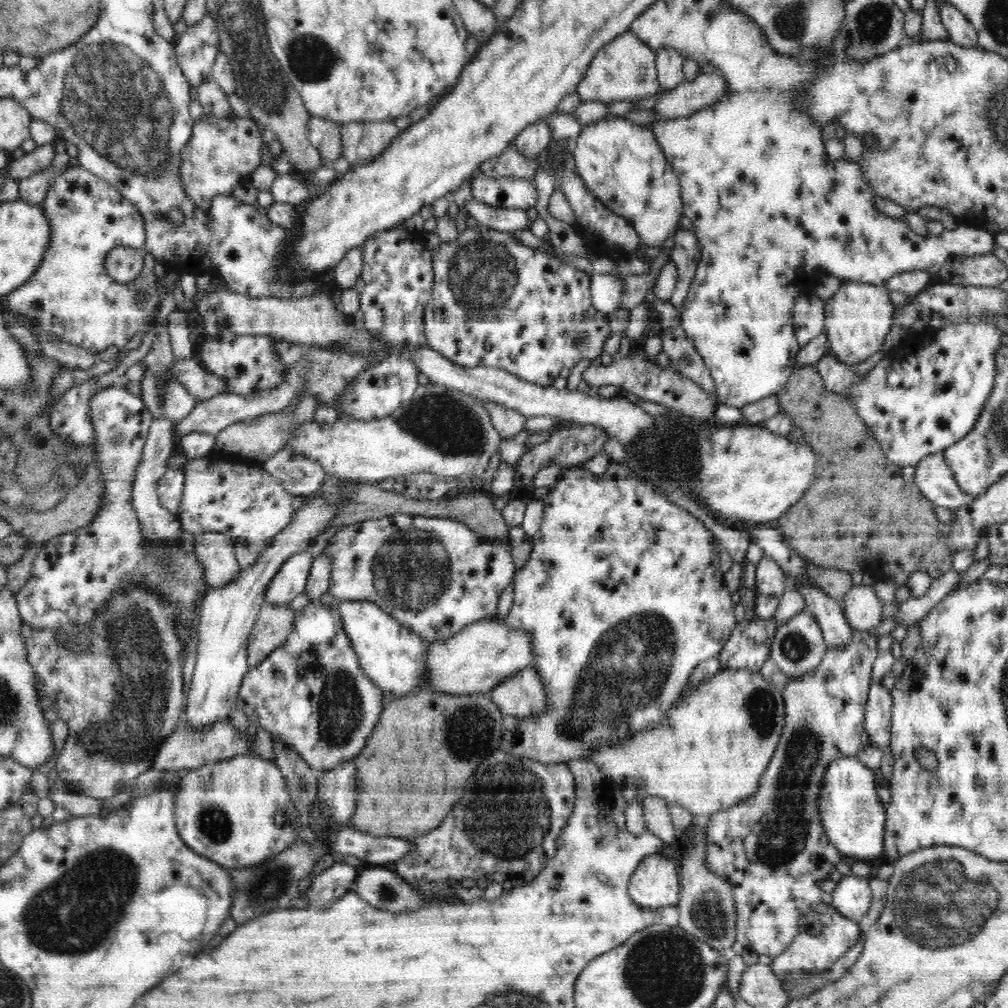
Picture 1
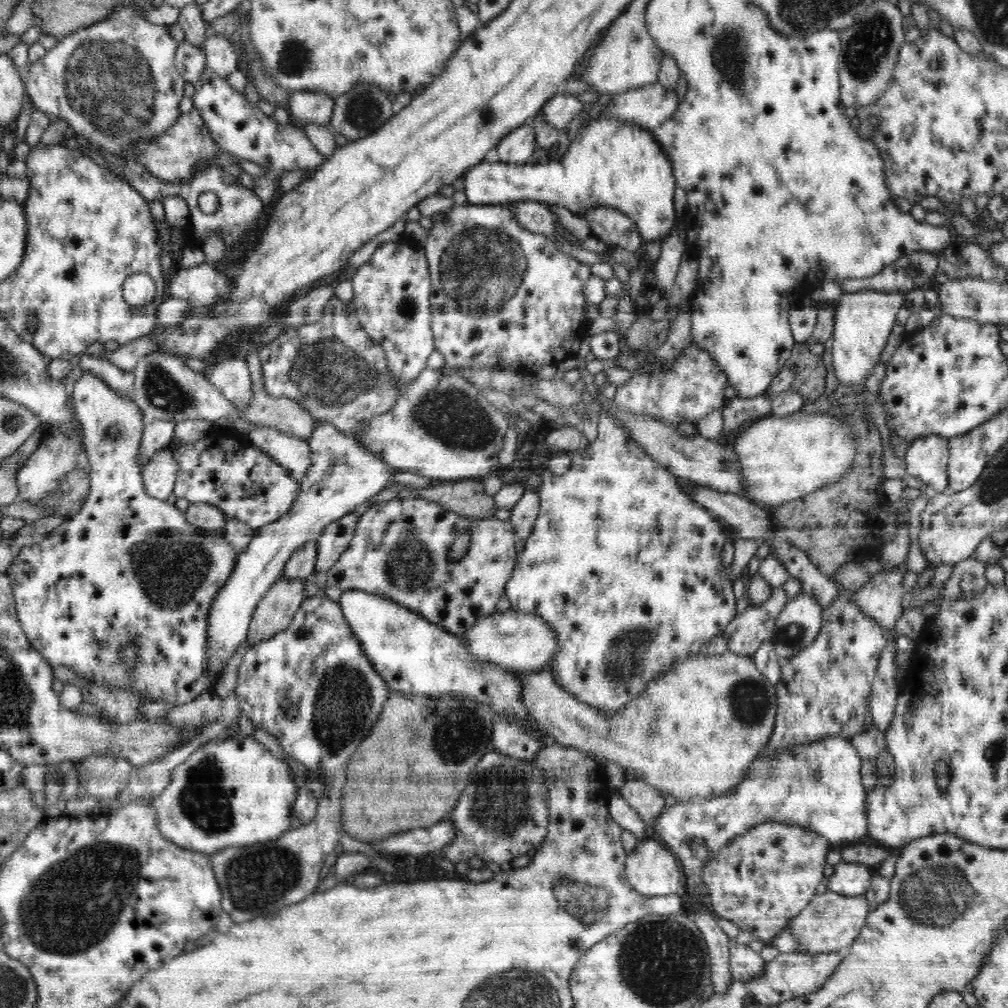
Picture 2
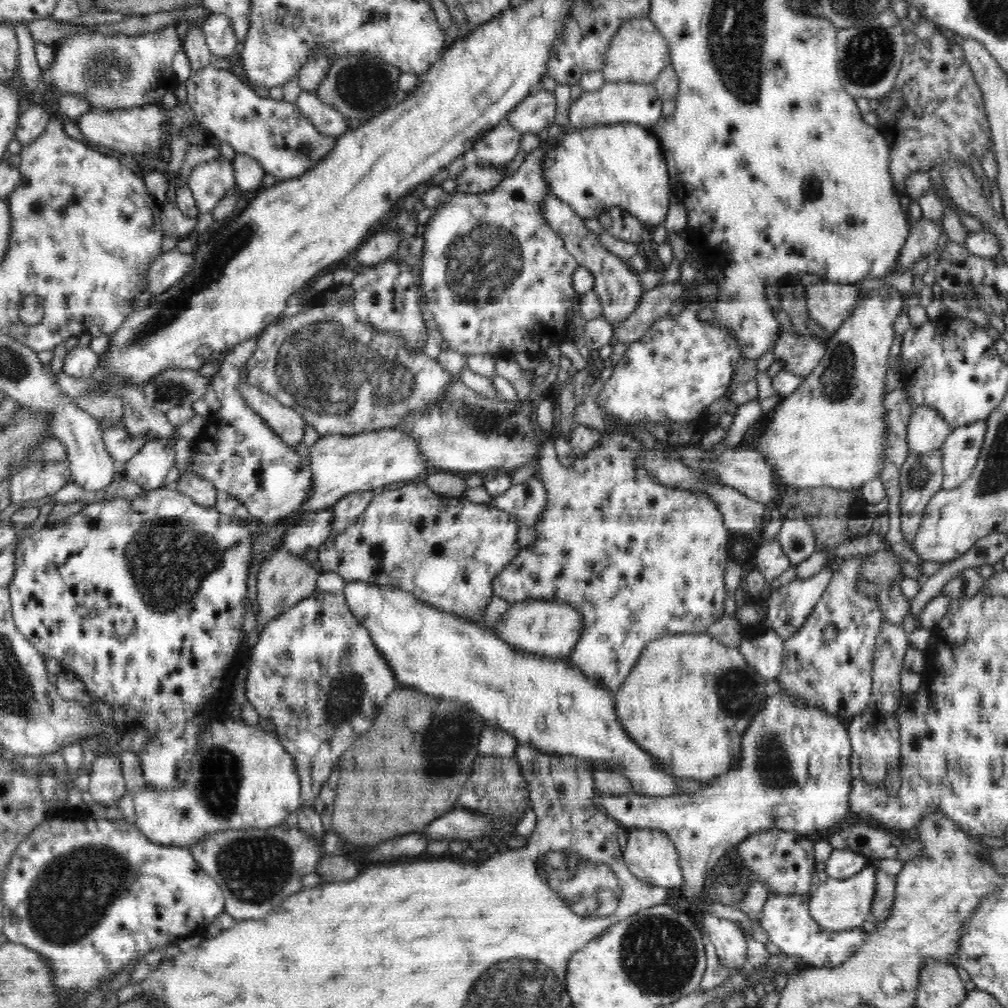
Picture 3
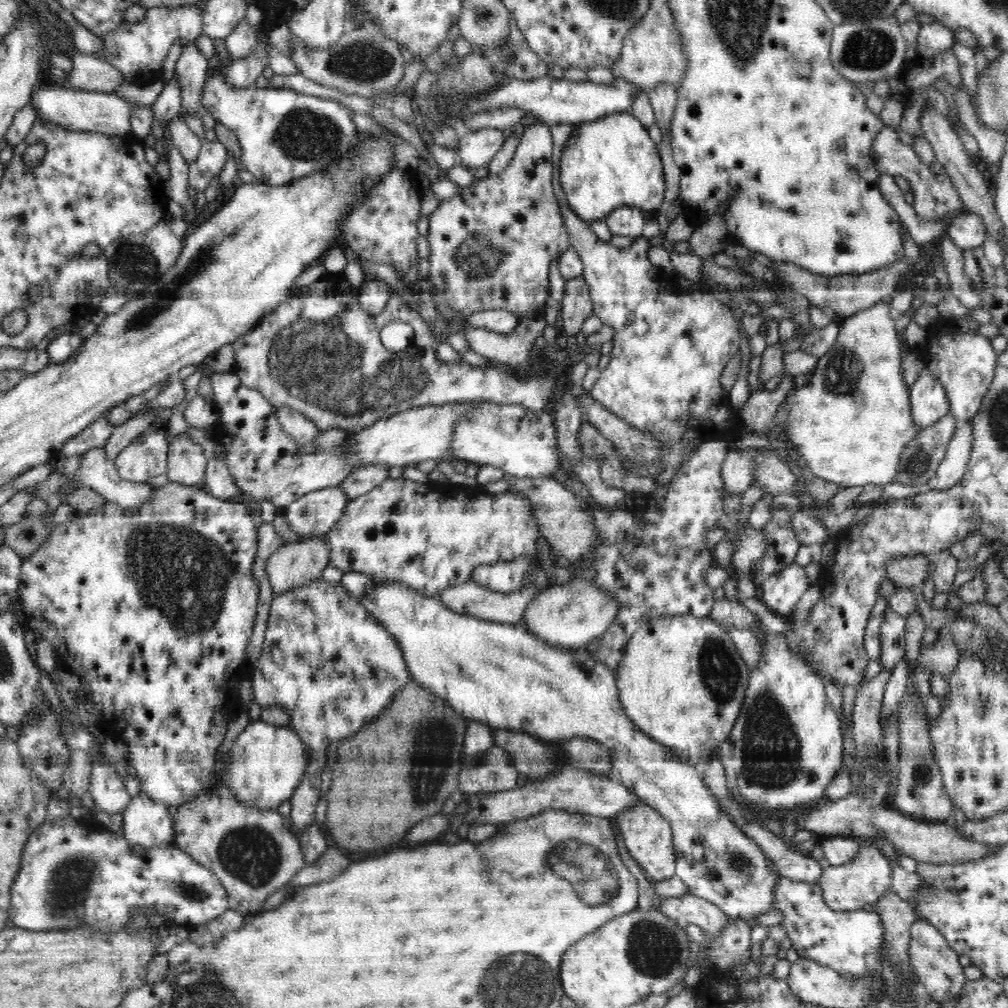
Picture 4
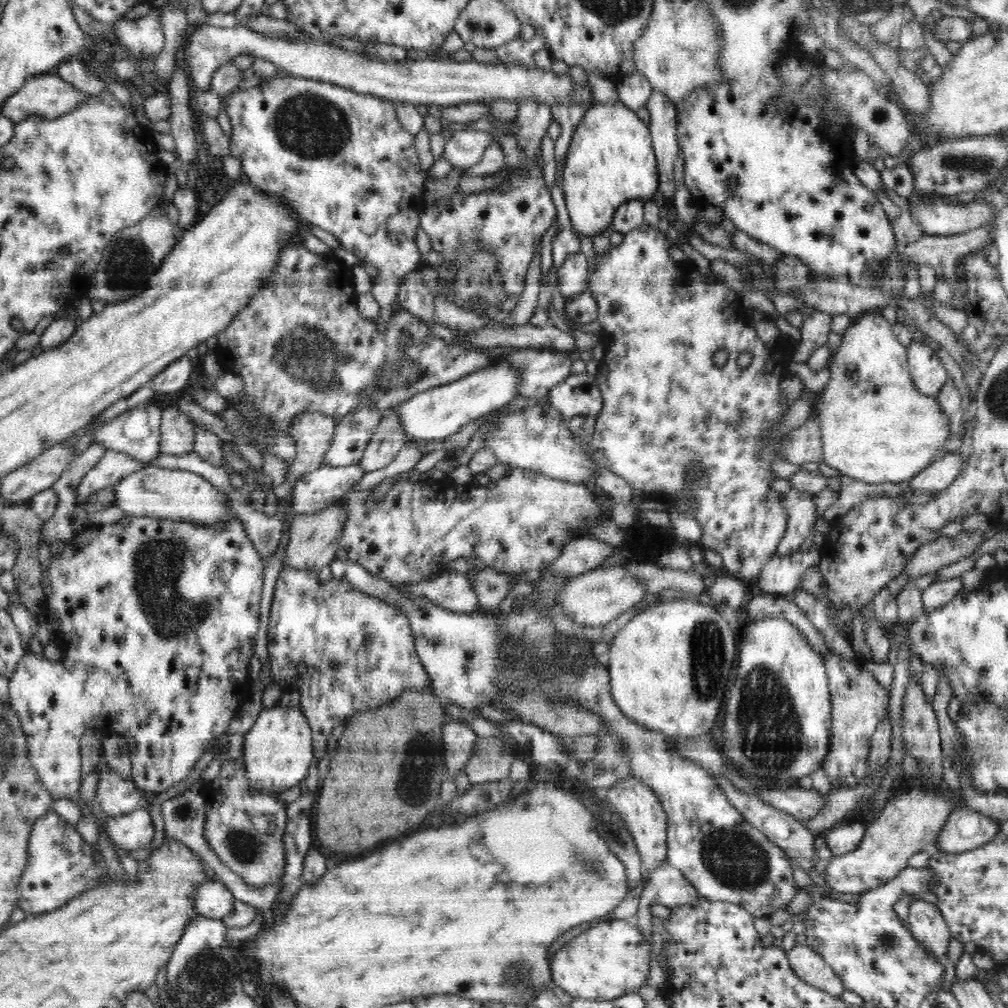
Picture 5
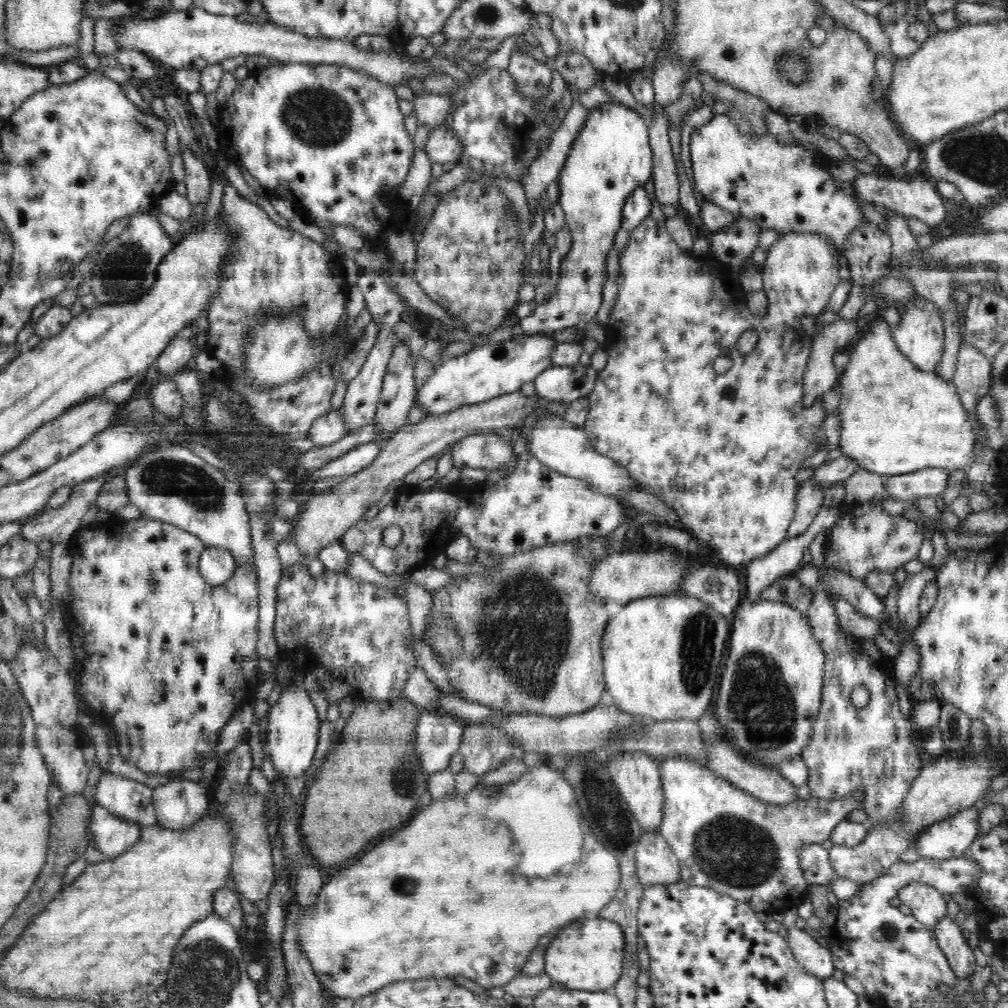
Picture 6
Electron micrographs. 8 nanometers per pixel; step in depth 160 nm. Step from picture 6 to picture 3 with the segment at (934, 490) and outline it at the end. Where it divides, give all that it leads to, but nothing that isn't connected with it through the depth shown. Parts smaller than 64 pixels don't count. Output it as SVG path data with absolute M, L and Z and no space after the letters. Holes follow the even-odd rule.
M984 421L951 429L950 436L942 446L944 489L959 487L972 474L984 446L986 429Z

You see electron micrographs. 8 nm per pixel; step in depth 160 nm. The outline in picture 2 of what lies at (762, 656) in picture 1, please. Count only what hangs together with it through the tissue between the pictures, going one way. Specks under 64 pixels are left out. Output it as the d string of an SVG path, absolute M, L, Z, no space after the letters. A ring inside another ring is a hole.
M779 586L761 605L749 604L743 613L734 616L723 632L728 639L728 652L753 659L760 644L769 642L776 618L787 600L784 587Z

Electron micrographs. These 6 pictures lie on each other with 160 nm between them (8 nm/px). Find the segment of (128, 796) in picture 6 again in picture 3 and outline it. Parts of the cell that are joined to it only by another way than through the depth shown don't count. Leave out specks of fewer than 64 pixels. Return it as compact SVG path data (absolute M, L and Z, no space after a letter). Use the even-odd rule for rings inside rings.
M114 756L97 759L89 775L89 792L94 801L110 807L128 792L121 762Z

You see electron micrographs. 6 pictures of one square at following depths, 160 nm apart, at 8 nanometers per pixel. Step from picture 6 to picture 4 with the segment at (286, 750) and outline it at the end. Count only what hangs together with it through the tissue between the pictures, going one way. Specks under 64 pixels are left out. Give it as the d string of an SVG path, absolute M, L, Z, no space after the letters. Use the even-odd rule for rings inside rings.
M259 718L251 720L237 736L229 761L230 764L214 776L217 781L224 781L236 801L262 810L278 808L302 782L308 764L307 748L292 727L274 726Z

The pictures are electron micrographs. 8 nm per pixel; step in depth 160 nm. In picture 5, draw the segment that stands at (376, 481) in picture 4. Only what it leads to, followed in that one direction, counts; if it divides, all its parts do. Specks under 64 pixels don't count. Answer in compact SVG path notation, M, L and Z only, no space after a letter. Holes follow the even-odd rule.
M397 406L388 408L380 424L376 425L376 432L368 444L360 465L366 472L380 470L388 466L398 455L400 450L408 442L404 433L404 427L400 427L401 419L397 416Z

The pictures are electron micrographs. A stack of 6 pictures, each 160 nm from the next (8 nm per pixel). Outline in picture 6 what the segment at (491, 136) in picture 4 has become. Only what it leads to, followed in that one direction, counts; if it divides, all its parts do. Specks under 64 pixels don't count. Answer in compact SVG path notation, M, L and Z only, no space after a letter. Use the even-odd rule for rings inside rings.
M441 125L432 128L429 132L428 138L426 138L425 151L432 162L458 163L463 146L453 132Z

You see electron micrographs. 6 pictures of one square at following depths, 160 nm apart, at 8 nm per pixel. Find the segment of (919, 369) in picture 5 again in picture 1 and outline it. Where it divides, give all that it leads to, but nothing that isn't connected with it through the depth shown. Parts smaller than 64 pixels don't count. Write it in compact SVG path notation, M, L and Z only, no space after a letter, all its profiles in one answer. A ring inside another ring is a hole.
M944 454L924 457L916 466L914 482L924 498L934 506L958 512L970 506L973 496L966 494L956 482L952 470L945 463Z

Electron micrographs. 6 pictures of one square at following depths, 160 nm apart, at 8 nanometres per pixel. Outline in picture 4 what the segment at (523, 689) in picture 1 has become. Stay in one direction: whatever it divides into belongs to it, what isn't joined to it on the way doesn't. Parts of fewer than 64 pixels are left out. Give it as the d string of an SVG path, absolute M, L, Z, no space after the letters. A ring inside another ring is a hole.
M687 614L656 617L655 619L648 620L640 628L637 628L636 632L632 634L627 647L624 649L624 658L620 660L619 665L615 668L615 675L617 687L619 688L619 701L621 702L623 711L628 715L628 718L632 719L634 725L640 728L640 731L644 732L645 735L648 735L648 738L656 740L661 746L668 747L672 751L672 754L676 754L676 758L680 759L680 761L696 766L698 762L709 761L713 756L712 750L720 746L730 736L743 703L750 671L751 669L738 653L729 632L720 623L716 623L709 616L698 618L692 616L692 614Z

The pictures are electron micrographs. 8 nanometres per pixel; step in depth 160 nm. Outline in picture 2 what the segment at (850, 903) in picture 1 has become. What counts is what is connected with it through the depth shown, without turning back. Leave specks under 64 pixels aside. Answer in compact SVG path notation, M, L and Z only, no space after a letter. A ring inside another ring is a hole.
M841 861L826 881L826 886L830 892L843 896L865 896L868 888L871 888L873 874L868 866Z

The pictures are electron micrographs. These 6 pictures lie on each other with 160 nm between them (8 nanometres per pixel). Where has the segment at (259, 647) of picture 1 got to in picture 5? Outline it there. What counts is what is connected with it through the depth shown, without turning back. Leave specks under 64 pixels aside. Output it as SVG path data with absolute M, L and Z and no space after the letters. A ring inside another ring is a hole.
M340 501L330 505L330 508L322 508L314 514L302 514L294 516L289 529L289 542L286 549L283 567L292 569L311 570L319 572L324 566L328 566L336 557L339 540L344 532L344 522L348 521L349 513L343 508Z

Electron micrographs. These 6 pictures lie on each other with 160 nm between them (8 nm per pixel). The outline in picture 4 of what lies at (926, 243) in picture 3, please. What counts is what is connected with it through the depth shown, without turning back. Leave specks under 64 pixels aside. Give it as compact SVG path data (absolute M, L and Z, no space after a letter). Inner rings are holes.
M884 125L872 141L871 149L875 156L875 167L881 174L892 177L901 176L910 183L911 192L914 195L913 207L920 219L938 223L944 215L956 214L963 209L964 203L960 199L960 193L956 191L942 163L938 160L929 165L922 162L910 144L900 141L894 128Z

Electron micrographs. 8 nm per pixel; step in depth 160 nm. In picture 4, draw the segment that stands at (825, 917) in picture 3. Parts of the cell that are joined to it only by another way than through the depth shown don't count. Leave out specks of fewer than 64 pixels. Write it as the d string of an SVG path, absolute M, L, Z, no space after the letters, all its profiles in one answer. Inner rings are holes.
M862 842L858 856L854 857L854 860L842 866L826 868L818 880L825 904L828 904L832 911L846 912L857 911L866 904L874 906L891 889L892 882L892 862L873 842Z

